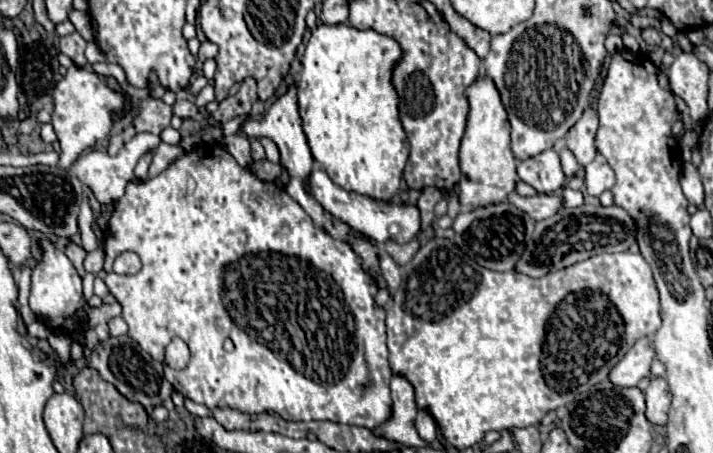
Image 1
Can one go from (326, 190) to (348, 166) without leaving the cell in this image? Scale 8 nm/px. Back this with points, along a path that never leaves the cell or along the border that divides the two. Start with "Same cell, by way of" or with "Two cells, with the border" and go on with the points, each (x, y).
Two cells, with the border (320, 167), (327, 172), (329, 178), (337, 186), (349, 192), (358, 192), (360, 195), (370, 196), (372, 199), (377, 200), (392, 201), (395, 199)

